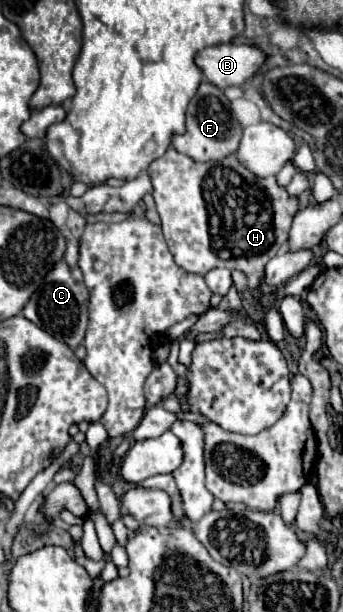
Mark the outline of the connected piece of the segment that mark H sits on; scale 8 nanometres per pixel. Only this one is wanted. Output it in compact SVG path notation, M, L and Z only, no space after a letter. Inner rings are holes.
M169 148L161 158L151 162L147 174L153 182L153 198L161 216L163 236L175 262L183 270L201 276L213 268L237 268L247 274L249 288L259 288L265 264L277 254L281 246L287 244L299 200L289 198L287 190L277 186L275 176L257 178L235 156L227 156L217 162L195 162L175 148Z

